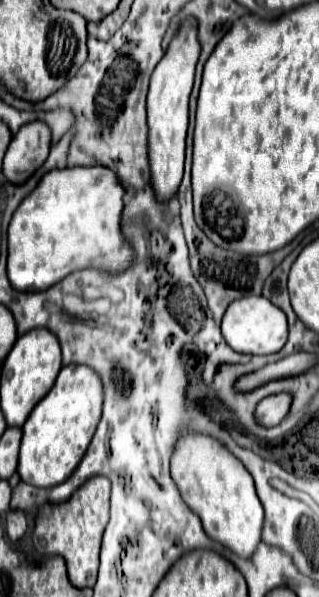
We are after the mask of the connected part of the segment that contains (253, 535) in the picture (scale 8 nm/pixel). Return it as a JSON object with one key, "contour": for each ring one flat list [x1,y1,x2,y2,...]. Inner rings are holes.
{"contour":[[186,434,172,454,170,472,184,502,200,516,204,532,240,558,250,558,262,540,264,508,244,464,218,440,204,434]]}

